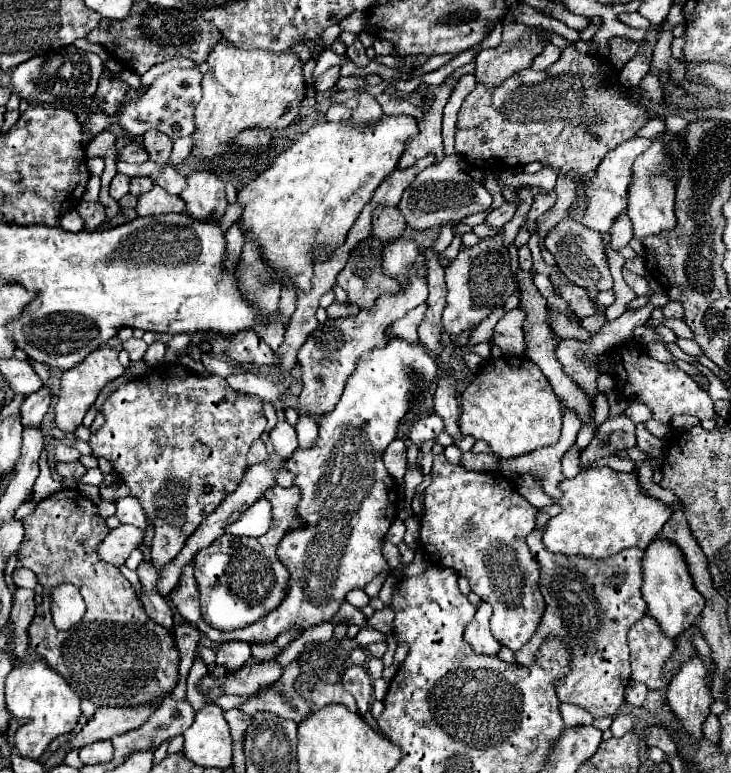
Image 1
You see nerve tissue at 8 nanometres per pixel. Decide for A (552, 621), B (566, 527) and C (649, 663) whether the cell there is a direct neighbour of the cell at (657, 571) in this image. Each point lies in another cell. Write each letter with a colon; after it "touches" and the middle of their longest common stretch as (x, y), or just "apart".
A: touches (642, 584)
B: touches (651, 542)
C: touches (660, 627)

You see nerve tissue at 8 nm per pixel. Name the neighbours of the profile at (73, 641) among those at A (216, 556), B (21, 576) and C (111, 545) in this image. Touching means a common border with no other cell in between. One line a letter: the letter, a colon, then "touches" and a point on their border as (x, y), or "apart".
A: apart
B: touches (31, 571)
C: touches (100, 555)

